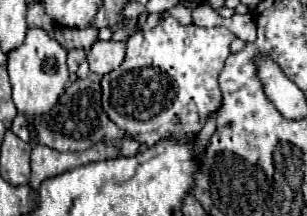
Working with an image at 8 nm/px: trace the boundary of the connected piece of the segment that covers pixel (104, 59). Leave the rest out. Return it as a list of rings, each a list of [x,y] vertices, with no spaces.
[[[97,40],[89,50],[87,50],[87,62],[91,72],[105,76],[111,70],[115,70],[125,58],[125,44],[119,42],[101,42]]]

